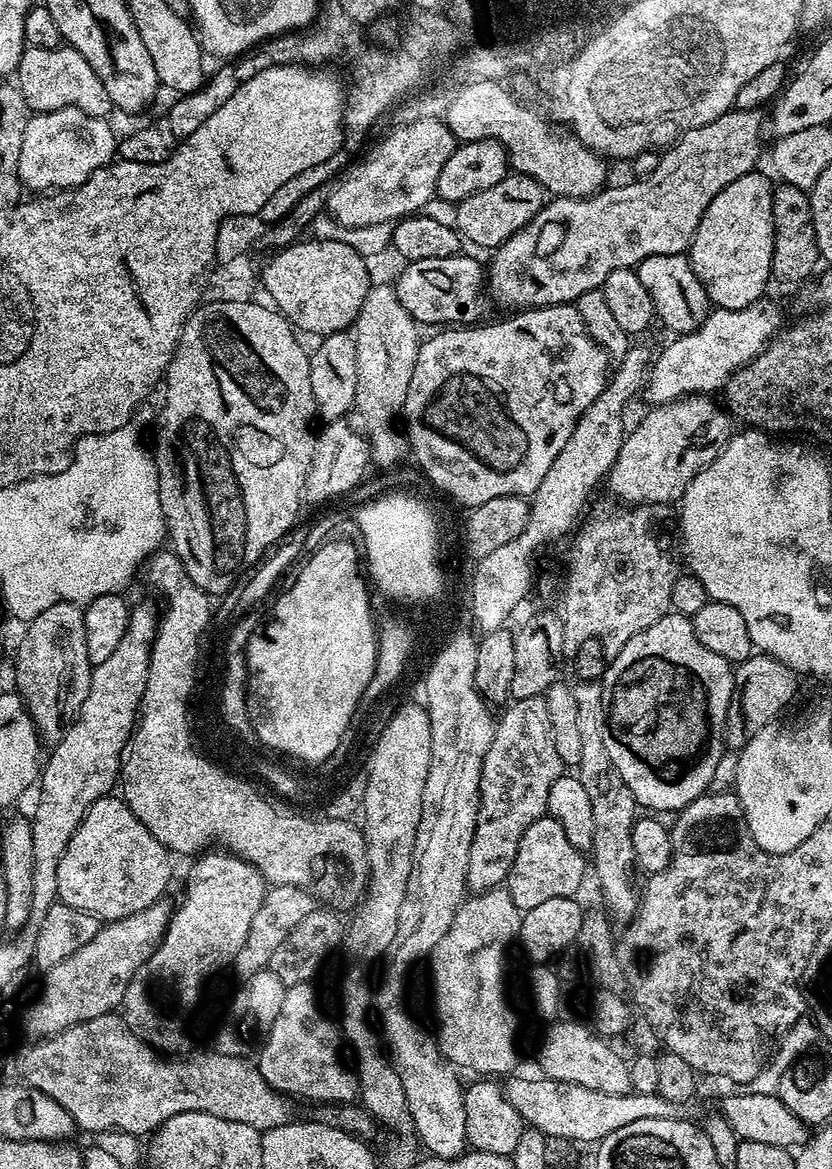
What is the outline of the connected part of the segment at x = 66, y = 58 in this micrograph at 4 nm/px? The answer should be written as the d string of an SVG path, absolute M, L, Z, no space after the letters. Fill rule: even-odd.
M67 46L25 47L14 73L14 84L33 113L77 108L91 116L107 117L113 111L110 94L106 94L106 86L102 86L102 78L98 78L94 66L90 66L90 62L86 62L78 50Z

